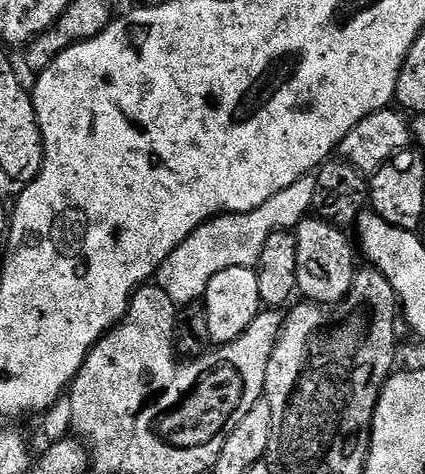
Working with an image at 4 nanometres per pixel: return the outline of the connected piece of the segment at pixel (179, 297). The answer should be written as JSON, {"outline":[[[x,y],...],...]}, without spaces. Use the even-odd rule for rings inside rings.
{"outline":[[[310,174],[291,182],[287,190],[279,190],[263,206],[250,212],[230,212],[224,216],[215,216],[207,223],[198,226],[171,254],[157,267],[155,283],[163,290],[170,305],[177,304],[178,309],[198,303],[204,297],[207,286],[215,274],[232,268],[256,269],[259,254],[263,254],[263,242],[271,238],[273,232],[288,232],[296,229],[302,220],[313,212],[316,175]]]}

